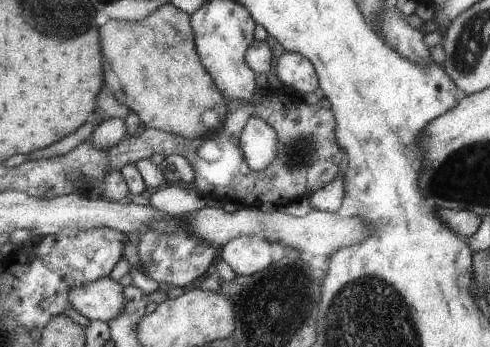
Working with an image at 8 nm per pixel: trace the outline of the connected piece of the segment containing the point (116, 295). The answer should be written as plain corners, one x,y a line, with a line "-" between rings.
106,277
70,290
70,306
89,321
110,322
124,308
124,290

